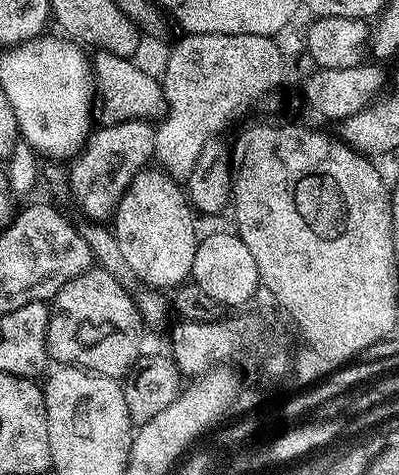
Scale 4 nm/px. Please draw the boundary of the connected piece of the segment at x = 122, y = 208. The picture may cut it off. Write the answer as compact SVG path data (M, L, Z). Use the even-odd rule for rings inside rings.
M146 168L136 174L111 219L111 233L138 283L181 284L190 277L199 241L193 217L195 211L189 204L186 191L172 178L155 168Z

